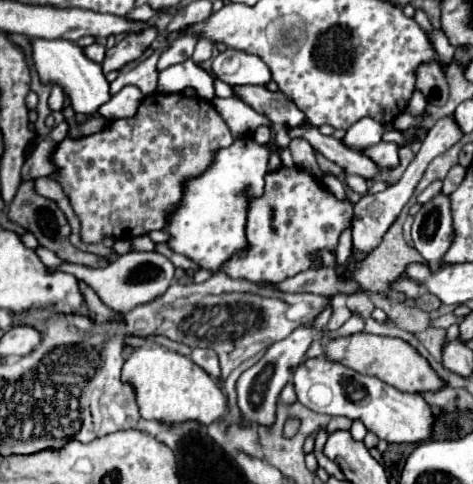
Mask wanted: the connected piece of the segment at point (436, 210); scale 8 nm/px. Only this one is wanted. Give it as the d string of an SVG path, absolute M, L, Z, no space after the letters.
M439 193L417 211L413 221L413 243L427 263L439 263L451 247L453 237L451 201L447 195Z

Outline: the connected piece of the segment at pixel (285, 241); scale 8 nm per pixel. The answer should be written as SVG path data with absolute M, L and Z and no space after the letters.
M281 167L273 173L267 173L267 195L251 203L251 215L247 217L247 241L251 243L251 251L247 251L245 257L235 255L235 259L231 259L231 263L227 263L223 271L233 279L245 277L249 281L267 281L267 283L281 283L287 277L295 277L297 273L315 267L315 263L307 259L307 251L319 251L319 247L331 247L331 251L335 251L339 233L351 223L351 215L353 215L353 205L349 201L337 201L325 187L319 187L313 175L309 175L303 169L297 171Z

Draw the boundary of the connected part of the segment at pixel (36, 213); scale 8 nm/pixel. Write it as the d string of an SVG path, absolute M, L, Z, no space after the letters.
M29 179L29 181L23 181L19 185L19 191L17 195L13 197L13 201L9 203L9 213L7 217L11 221L15 221L17 225L21 225L23 229L27 229L29 233L33 233L39 243L51 251L55 251L61 259L69 261L69 263L79 263L79 265L85 265L85 267L99 267L99 265L107 265L107 261L103 261L101 257L97 255L91 255L91 253L85 253L85 251L79 251L75 249L71 243L69 243L69 233L71 233L71 227L67 223L67 217L63 215L63 211L59 209L59 205L51 199L45 199L41 197L37 191L35 191L35 181Z

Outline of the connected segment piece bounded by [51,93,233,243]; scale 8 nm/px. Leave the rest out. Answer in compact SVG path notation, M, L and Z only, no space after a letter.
M149 95L135 117L111 121L103 131L65 141L53 153L59 167L53 179L63 185L81 219L81 239L99 243L103 237L133 239L165 225L165 217L179 205L183 181L201 175L219 147L229 147L233 135L217 109L195 97Z

